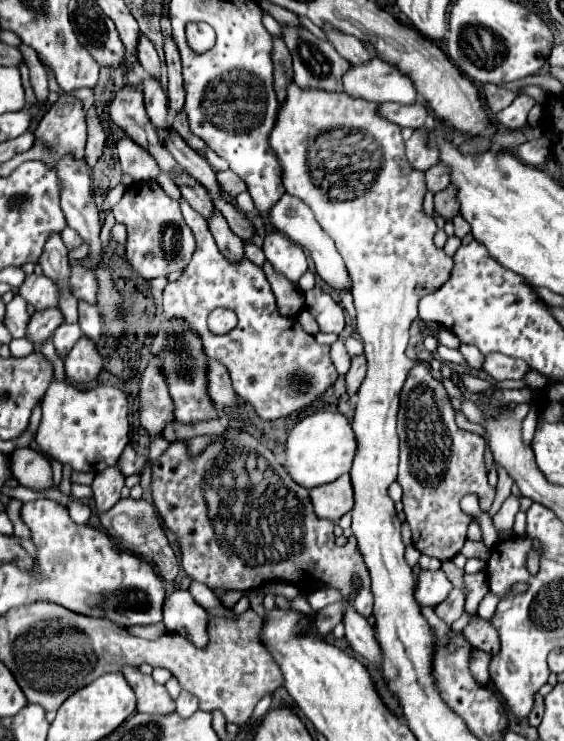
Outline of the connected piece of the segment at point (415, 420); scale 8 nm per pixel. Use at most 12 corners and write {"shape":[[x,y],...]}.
{"shape":[[414,366],[402,388],[398,484],[420,554],[464,546],[484,438],[456,426],[444,386]]}

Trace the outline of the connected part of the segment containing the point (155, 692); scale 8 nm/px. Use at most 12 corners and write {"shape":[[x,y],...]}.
{"shape":[[136,666],[120,672],[138,698],[138,712],[170,714],[166,688]]}

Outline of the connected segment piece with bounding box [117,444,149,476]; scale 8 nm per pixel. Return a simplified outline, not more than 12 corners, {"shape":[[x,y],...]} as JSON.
{"shape":[[128,444],[117,464],[125,476],[141,472],[148,458]]}

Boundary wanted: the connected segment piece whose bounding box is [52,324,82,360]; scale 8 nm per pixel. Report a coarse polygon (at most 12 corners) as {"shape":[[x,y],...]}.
{"shape":[[62,324],[54,332],[54,346],[64,360],[82,336],[80,326]]}

